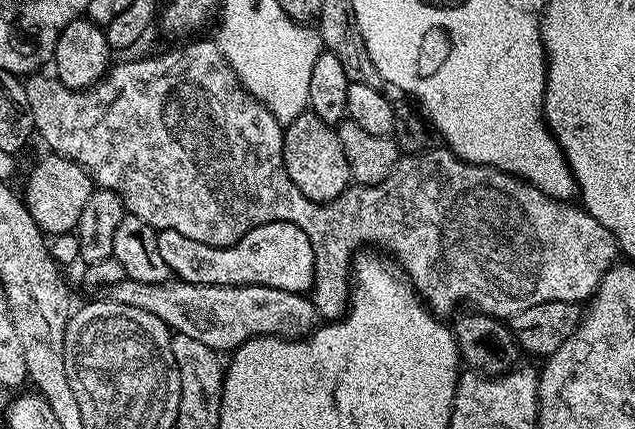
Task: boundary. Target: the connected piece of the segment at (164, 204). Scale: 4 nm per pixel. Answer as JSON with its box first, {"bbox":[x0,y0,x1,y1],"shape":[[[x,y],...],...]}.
{"bbox":[24,38,619,321],"shape":[[[212,38],[209,39],[189,43],[186,47],[177,47],[174,51],[165,51],[162,55],[153,55],[150,59],[133,59],[130,63],[119,64],[118,67],[117,64],[110,66],[98,83],[86,87],[84,91],[71,90],[52,74],[34,73],[28,76],[24,80],[25,92],[36,138],[41,138],[49,146],[46,148],[52,154],[65,155],[71,161],[78,163],[97,187],[113,191],[119,196],[128,214],[147,221],[147,225],[156,227],[158,231],[174,231],[183,233],[183,237],[191,237],[191,241],[214,243],[217,247],[230,247],[251,229],[259,225],[267,225],[271,221],[287,221],[291,225],[299,225],[299,229],[307,233],[315,253],[311,298],[318,316],[325,321],[336,321],[345,314],[349,306],[351,290],[351,264],[354,256],[362,249],[380,249],[392,256],[434,315],[449,317],[462,305],[468,305],[470,308],[482,311],[485,315],[496,315],[502,321],[523,313],[523,309],[531,309],[531,305],[543,305],[551,301],[584,304],[596,291],[605,274],[612,269],[613,264],[618,262],[619,248],[611,229],[603,229],[603,225],[599,225],[599,221],[595,221],[595,217],[588,215],[580,206],[571,207],[573,205],[570,202],[547,197],[535,185],[518,179],[515,175],[509,175],[505,171],[463,161],[444,145],[433,145],[424,151],[402,154],[397,160],[395,169],[391,169],[386,179],[378,183],[350,185],[330,203],[316,203],[303,197],[303,193],[295,189],[295,181],[287,177],[287,169],[283,161],[283,124],[259,100],[245,92],[244,85],[239,82],[237,74],[230,69],[228,61],[223,57],[220,46]]]}

